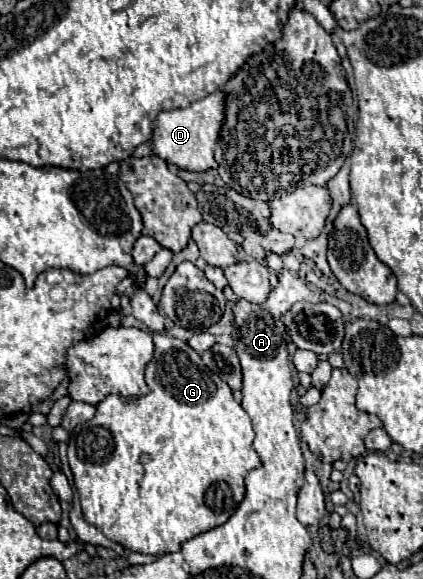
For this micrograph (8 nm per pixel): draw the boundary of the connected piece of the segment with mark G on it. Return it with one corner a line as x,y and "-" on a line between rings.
154,334
154,358
152,362
146,366
144,378
146,384
150,388
150,392
146,396
138,396
138,398
114,398
114,394
110,394
108,398
104,398
98,406
96,406
96,414
92,420
80,424
74,428
70,442
68,442
68,462
74,474
74,484
76,490
80,494
80,504
82,504
82,512
84,512
84,520
92,526
96,526
106,538
110,538
112,542
124,546
126,550
132,552
140,552
140,554
154,554
154,556
162,556
168,552
178,552
182,542
208,532
212,528
218,528
222,524
228,522
228,518
236,512
238,504
242,502
246,488
244,488
244,476
260,466
260,458
256,454
256,450
252,448
254,442
254,430
252,430
252,422
248,418
248,414
242,410
242,406
234,400
230,386
216,376
200,358
198,352
194,352
186,342
168,336
168,334

